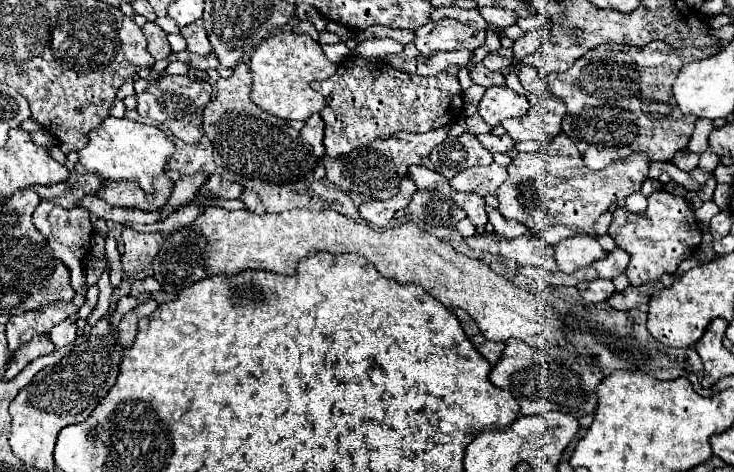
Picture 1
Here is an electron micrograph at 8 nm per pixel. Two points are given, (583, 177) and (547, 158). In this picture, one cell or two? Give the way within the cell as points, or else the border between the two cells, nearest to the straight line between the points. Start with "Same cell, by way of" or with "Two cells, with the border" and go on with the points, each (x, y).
Same cell, by way of (574, 172)

